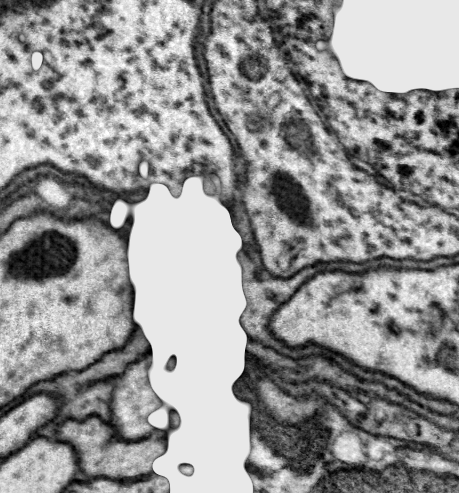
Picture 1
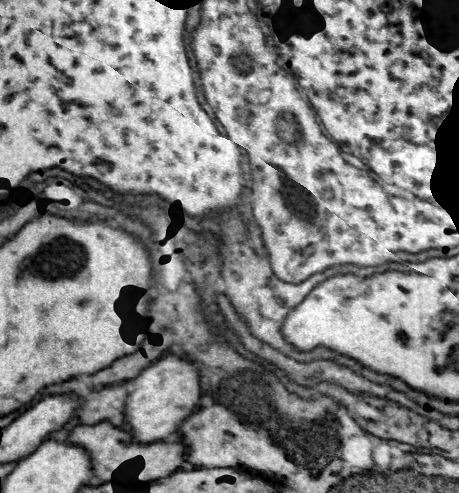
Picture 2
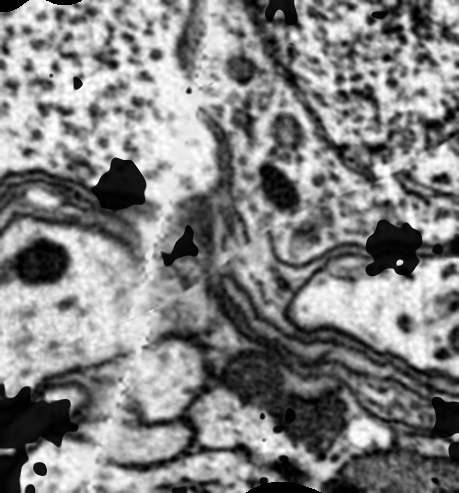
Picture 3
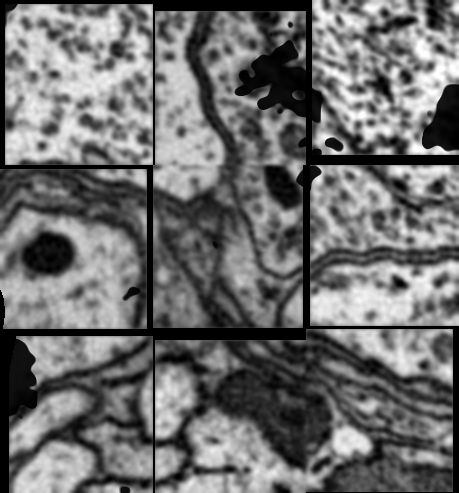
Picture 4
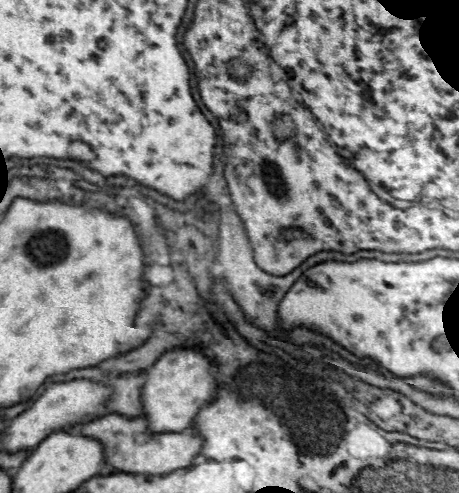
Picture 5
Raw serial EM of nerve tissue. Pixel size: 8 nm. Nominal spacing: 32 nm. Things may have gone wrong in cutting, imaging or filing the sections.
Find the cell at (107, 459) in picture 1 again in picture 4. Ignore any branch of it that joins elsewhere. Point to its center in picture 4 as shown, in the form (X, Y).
(125, 453)

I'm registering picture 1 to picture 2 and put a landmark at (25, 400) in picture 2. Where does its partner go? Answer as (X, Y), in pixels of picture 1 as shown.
(16, 394)

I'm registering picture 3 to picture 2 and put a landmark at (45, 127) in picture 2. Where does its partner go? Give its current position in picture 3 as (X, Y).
(25, 132)

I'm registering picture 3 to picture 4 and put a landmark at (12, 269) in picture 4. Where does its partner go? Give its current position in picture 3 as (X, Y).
(8, 276)

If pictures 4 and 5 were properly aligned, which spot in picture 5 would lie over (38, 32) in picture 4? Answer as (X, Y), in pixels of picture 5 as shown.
(23, 26)

